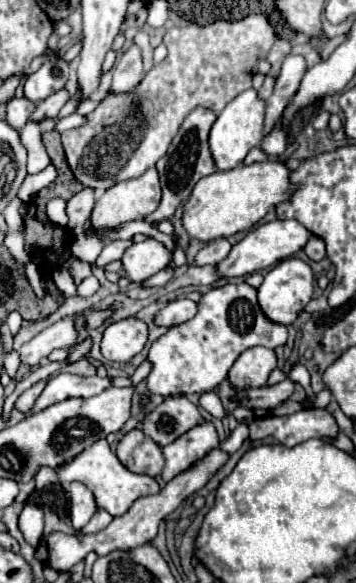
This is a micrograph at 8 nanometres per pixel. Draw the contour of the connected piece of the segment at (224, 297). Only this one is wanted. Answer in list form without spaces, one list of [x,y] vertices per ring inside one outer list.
[[[225,283],[201,295],[197,315],[181,325],[171,327],[149,349],[153,369],[147,377],[147,391],[153,395],[191,395],[213,391],[223,379],[237,357],[255,345],[275,349],[287,343],[287,329],[271,323],[257,305],[257,291],[247,283]]]

